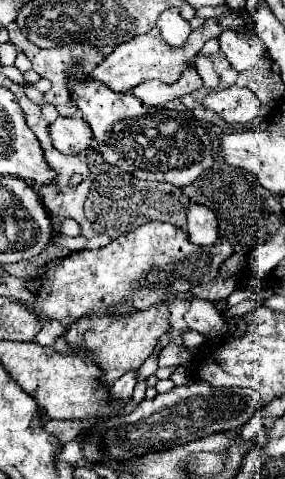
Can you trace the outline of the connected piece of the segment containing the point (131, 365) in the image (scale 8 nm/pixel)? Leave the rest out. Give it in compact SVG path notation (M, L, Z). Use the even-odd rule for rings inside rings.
M157 303L157 307L149 307L145 311L137 311L131 315L113 315L113 317L83 317L81 323L73 323L65 333L65 341L75 349L77 355L91 359L97 367L103 369L99 377L101 387L111 387L115 379L119 379L127 371L135 371L143 365L143 361L153 353L157 339L171 329L167 321L169 313L165 303Z

